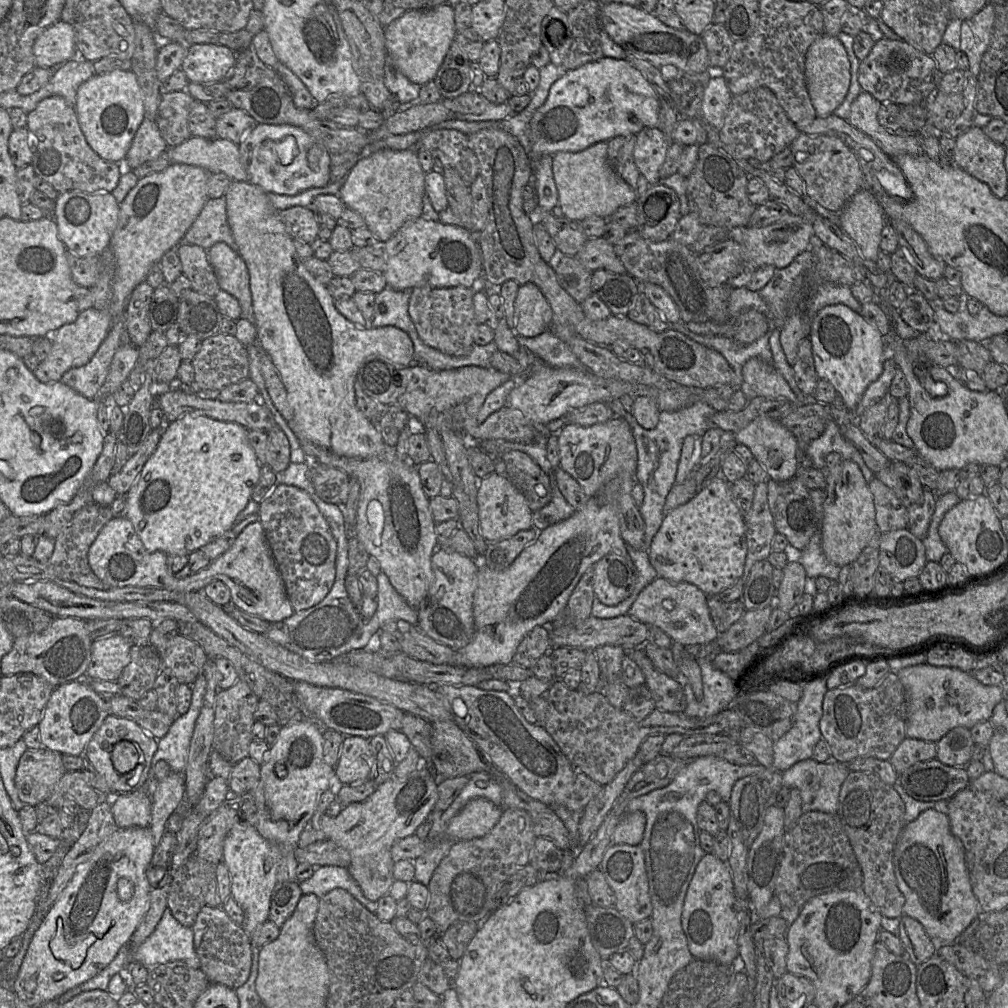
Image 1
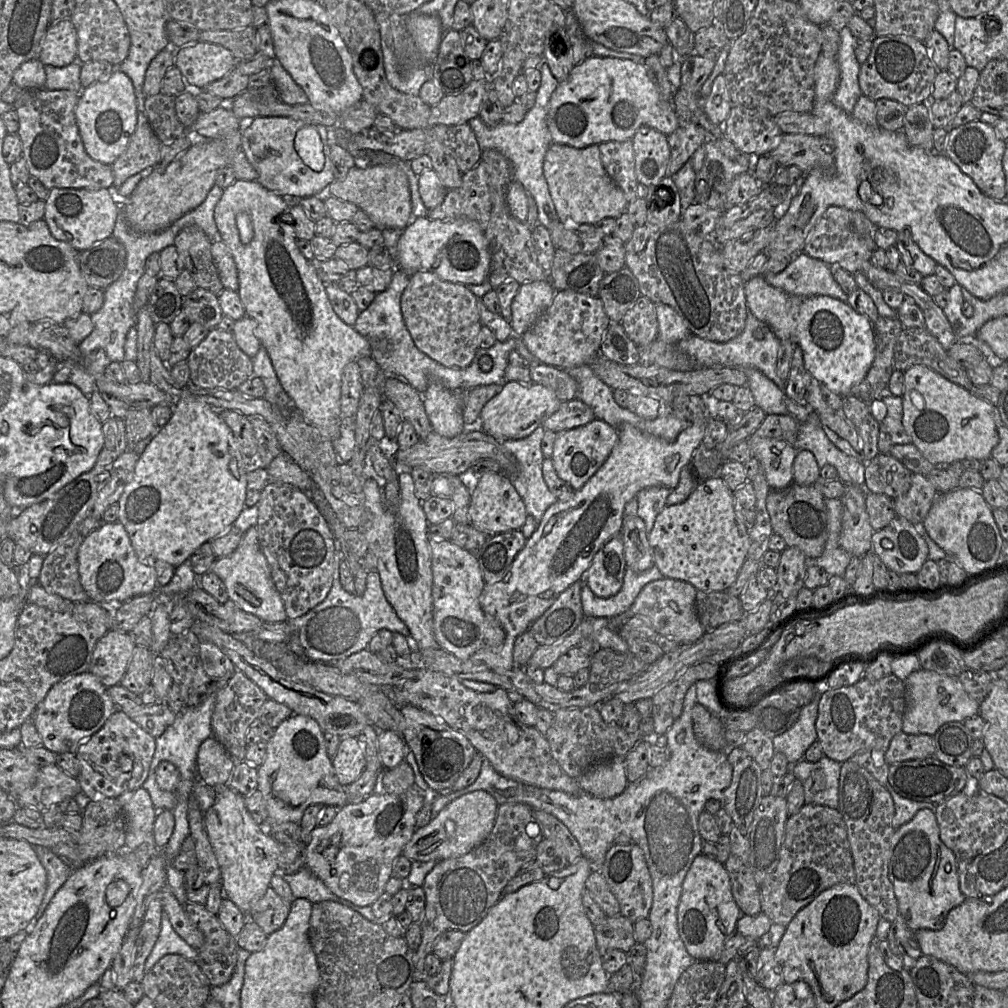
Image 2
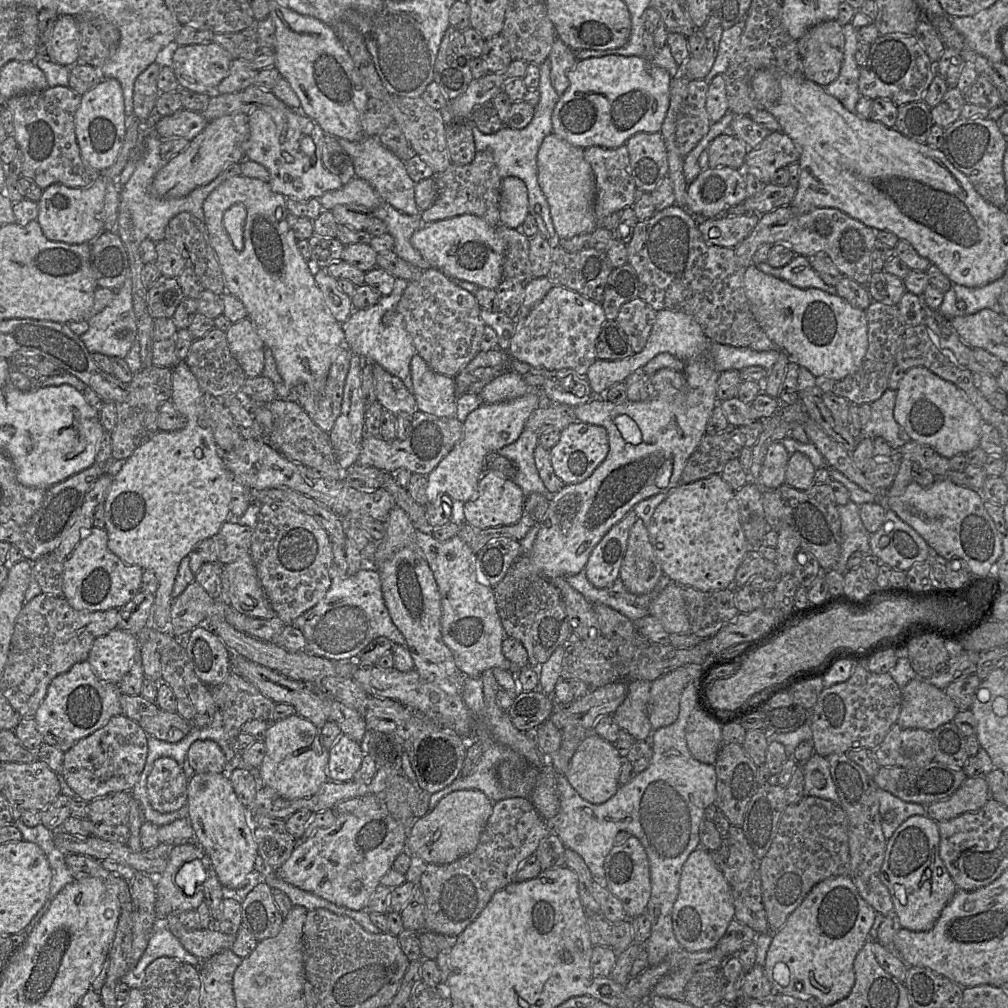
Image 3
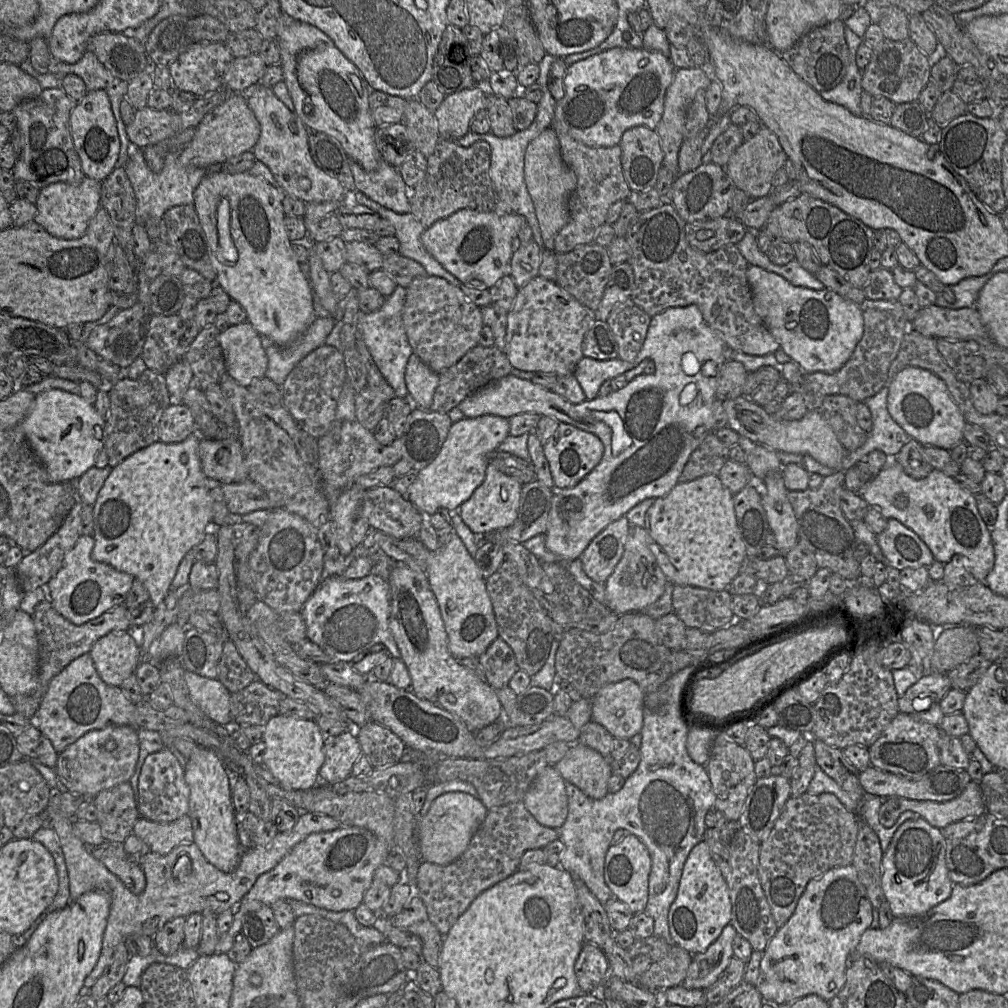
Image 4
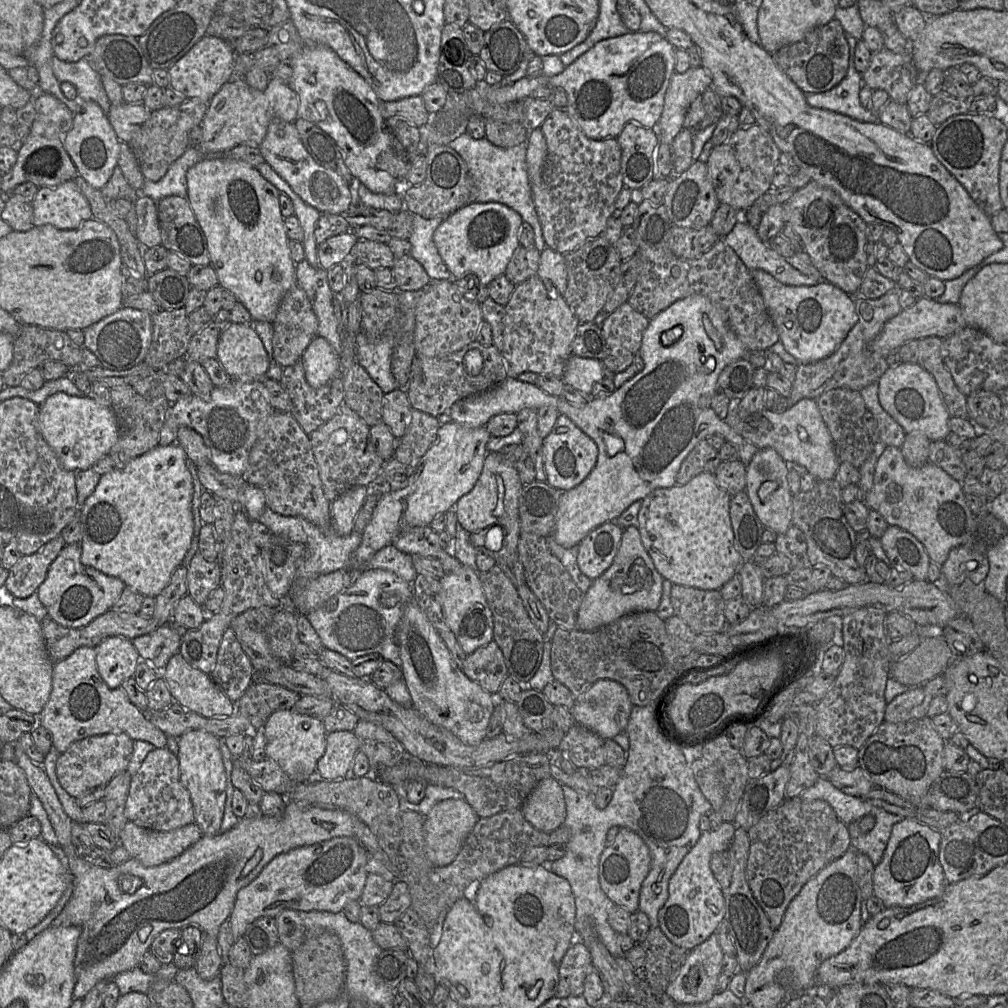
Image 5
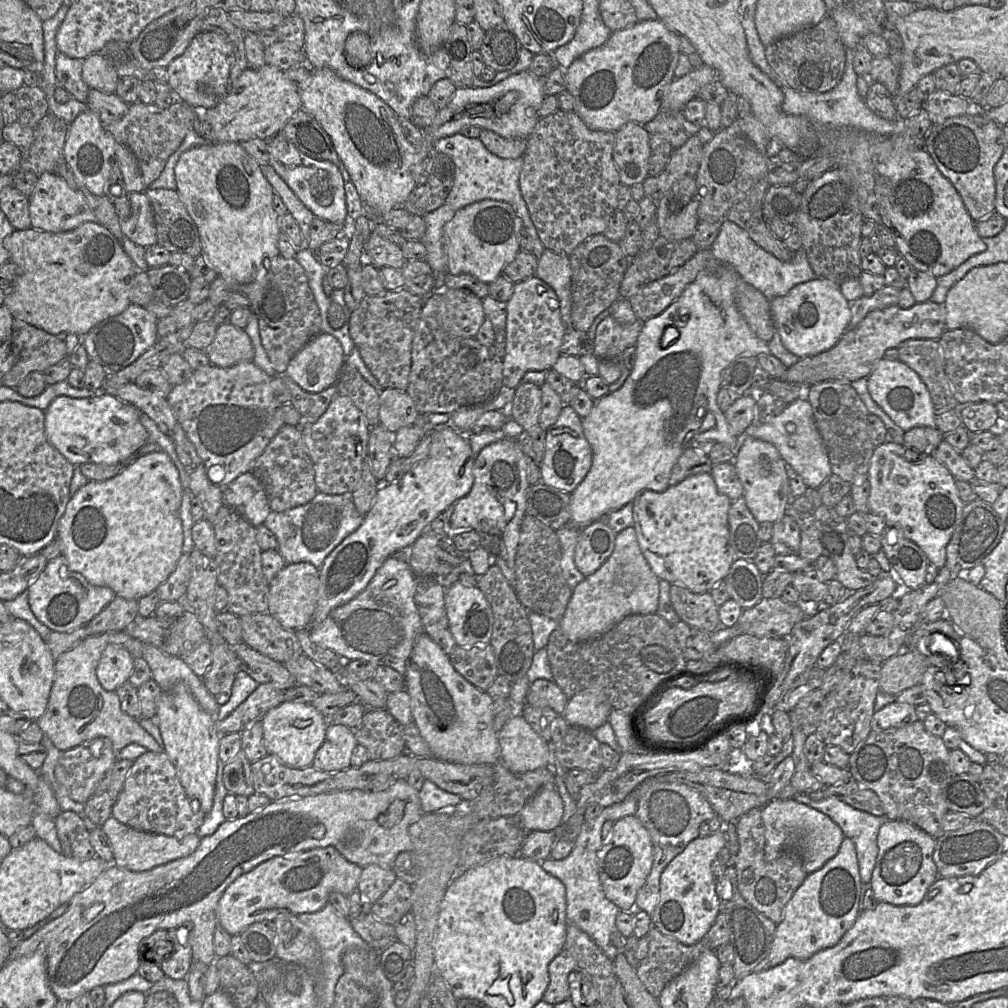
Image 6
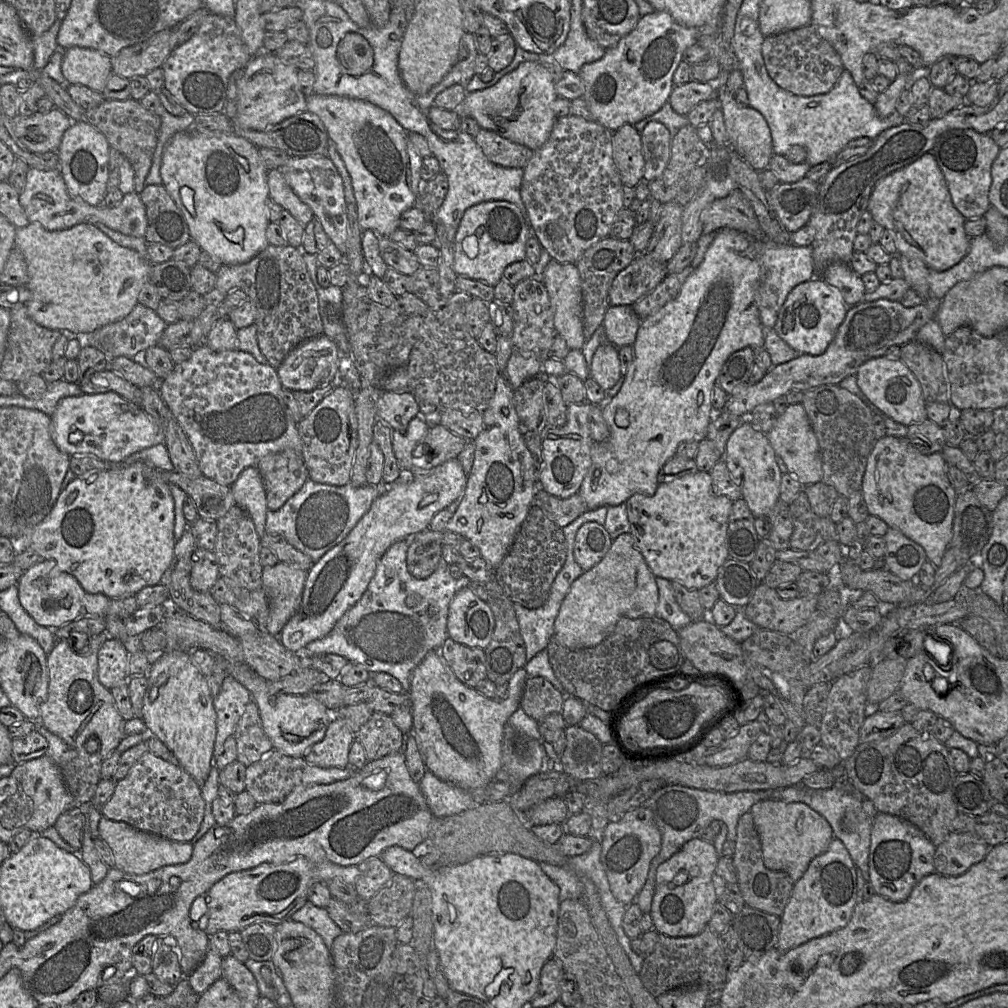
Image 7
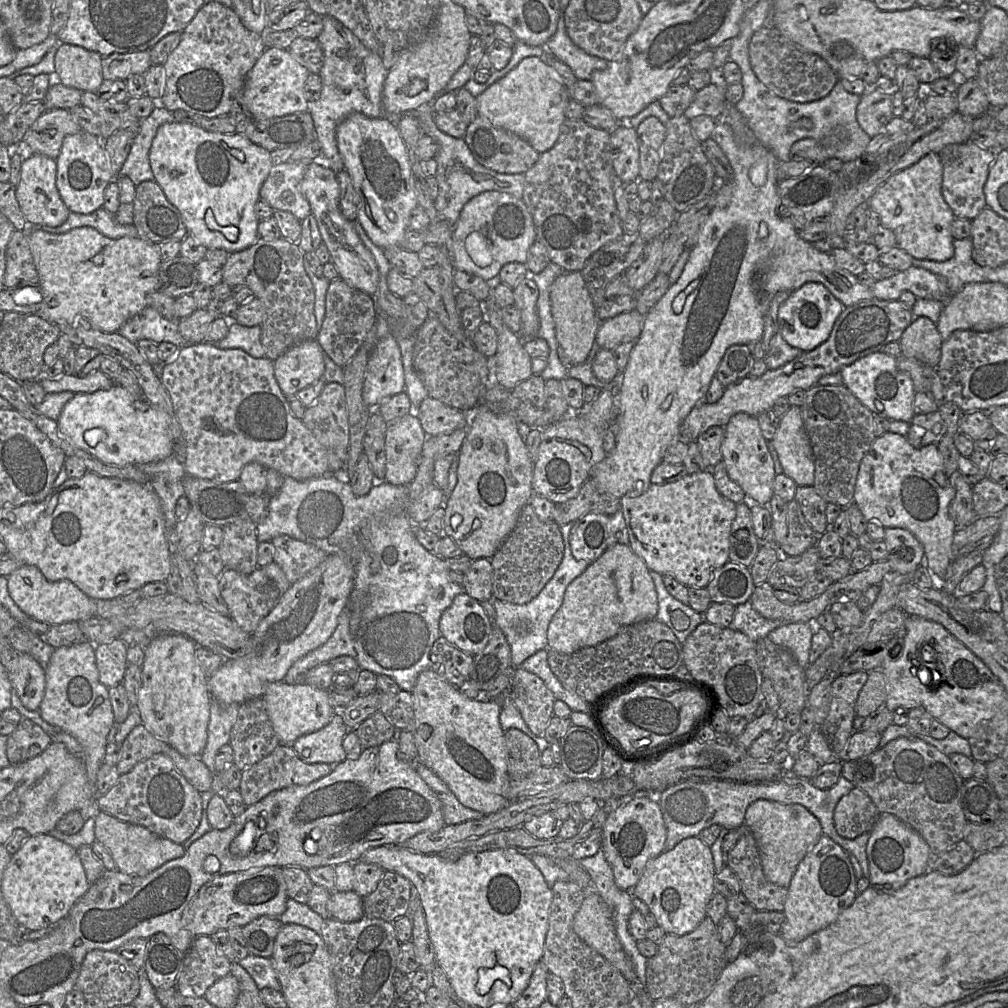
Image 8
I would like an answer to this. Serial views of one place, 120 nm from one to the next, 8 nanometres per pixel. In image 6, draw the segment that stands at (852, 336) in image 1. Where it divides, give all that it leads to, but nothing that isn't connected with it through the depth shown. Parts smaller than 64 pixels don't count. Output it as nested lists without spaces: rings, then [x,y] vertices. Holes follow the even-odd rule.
[[[822,278],[797,284],[786,295],[773,298],[770,310],[782,344],[799,358],[818,355],[834,347],[852,318],[849,302],[839,285]]]

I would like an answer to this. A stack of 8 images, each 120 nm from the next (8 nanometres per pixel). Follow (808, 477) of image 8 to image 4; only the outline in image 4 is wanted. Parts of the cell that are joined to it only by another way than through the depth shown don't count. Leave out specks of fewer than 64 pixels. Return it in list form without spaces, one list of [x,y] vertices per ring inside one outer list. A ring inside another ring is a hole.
[[[740,396],[725,400],[723,406],[728,416],[728,426],[740,436],[776,452],[810,455],[819,463],[836,471],[842,471],[844,448],[819,410],[811,411],[798,420],[778,420],[749,397]]]

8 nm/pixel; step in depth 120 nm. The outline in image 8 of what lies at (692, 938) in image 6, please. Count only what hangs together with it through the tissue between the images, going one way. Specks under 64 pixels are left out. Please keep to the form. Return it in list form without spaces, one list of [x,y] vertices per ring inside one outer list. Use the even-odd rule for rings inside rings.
[[[697,836],[688,837],[647,862],[632,895],[646,903],[657,925],[666,933],[685,935],[696,929],[707,916],[707,904],[715,893],[715,878],[710,847]]]

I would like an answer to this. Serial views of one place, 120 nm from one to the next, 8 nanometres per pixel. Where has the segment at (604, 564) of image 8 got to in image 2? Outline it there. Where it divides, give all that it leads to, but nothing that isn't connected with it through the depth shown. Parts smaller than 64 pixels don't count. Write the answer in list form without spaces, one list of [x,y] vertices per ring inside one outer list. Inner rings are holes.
[[[624,516],[620,536],[626,567],[643,572],[655,565],[645,523],[639,516]]]

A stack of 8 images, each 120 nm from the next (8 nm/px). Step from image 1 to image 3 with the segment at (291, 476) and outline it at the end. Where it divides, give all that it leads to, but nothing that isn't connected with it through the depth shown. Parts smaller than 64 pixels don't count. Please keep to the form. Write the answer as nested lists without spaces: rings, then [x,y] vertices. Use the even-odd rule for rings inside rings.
[[[332,557],[332,565],[329,569],[329,577],[331,579],[331,585],[326,592],[325,596],[312,608],[308,609],[306,612],[304,612],[302,615],[297,617],[293,622],[292,626],[294,628],[297,628],[305,637],[306,639],[306,646],[305,646],[305,651],[308,653],[311,653],[316,656],[320,656],[329,660],[336,660],[336,661],[346,661],[346,660],[355,660],[362,650],[374,639],[384,636],[388,638],[393,645],[405,645],[405,638],[403,634],[398,630],[398,628],[395,626],[393,623],[390,614],[388,612],[388,609],[385,605],[385,601],[382,595],[382,590],[381,590],[381,581],[380,581],[380,576],[379,576],[379,571],[378,570],[367,570],[367,569],[362,569],[358,571],[354,575],[346,575],[346,576],[341,576],[338,572],[338,569],[336,569],[335,565],[333,564],[333,557]]]

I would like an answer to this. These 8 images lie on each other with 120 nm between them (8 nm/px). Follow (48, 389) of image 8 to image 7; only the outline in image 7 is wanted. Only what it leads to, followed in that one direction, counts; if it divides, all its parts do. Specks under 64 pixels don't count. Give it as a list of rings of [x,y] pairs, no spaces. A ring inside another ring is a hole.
[[[104,370],[91,376],[86,374],[82,379],[79,378],[78,385],[84,394],[101,394],[114,392],[126,400],[140,406],[142,394],[140,388],[115,375],[110,370]]]

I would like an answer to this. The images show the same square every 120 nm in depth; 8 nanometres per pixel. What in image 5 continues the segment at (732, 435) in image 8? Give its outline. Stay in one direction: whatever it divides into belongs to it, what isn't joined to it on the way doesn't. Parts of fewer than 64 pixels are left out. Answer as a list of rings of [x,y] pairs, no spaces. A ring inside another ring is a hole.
[[[759,448],[746,466],[746,488],[753,509],[767,529],[783,534],[792,524],[792,494],[788,484],[788,467],[772,448]]]

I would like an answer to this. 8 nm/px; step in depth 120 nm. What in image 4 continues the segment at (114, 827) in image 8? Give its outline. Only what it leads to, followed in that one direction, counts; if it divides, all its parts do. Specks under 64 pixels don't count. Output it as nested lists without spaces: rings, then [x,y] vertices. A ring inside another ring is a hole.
[[[188,815],[168,823],[139,817],[132,833],[144,842],[146,850],[161,855],[169,853],[180,844],[193,842],[192,823]]]

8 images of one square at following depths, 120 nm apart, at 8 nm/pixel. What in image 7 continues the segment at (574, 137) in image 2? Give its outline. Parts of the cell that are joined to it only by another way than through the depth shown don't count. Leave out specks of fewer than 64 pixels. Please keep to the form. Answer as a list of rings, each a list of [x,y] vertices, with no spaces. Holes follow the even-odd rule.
[[[654,11],[641,16],[633,30],[621,38],[616,45],[606,49],[604,56],[594,62],[584,64],[577,73],[584,84],[582,98],[586,101],[594,121],[612,132],[624,124],[634,125],[656,113],[665,103],[673,90],[673,74],[683,60],[685,50],[696,44],[698,31],[695,28],[678,24],[664,11]]]

